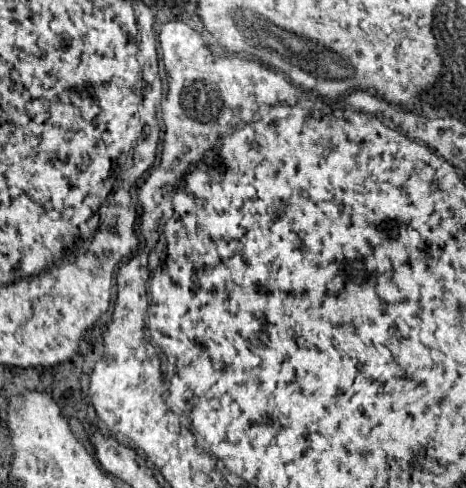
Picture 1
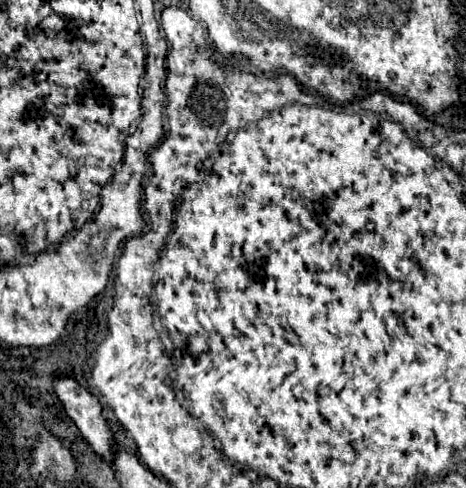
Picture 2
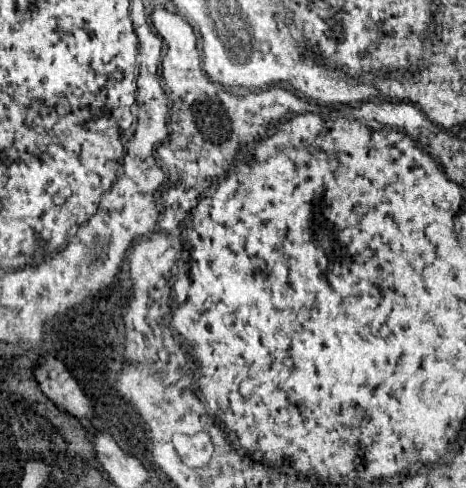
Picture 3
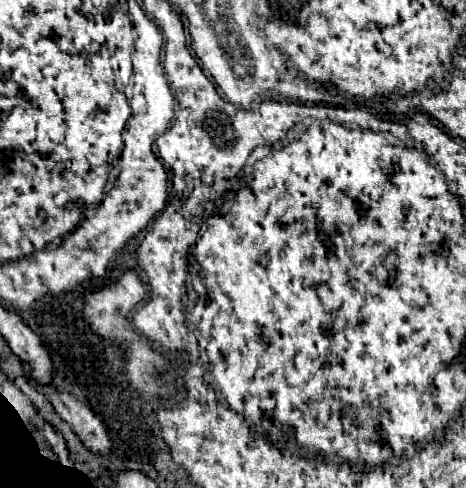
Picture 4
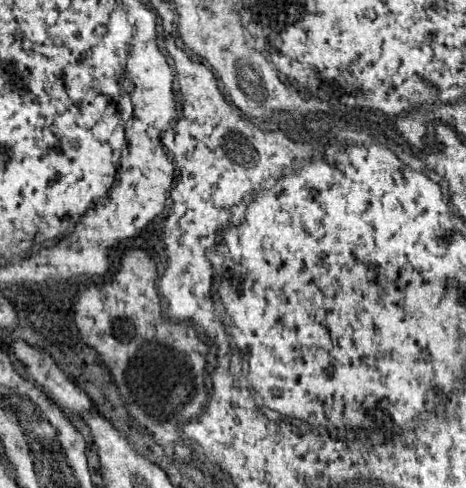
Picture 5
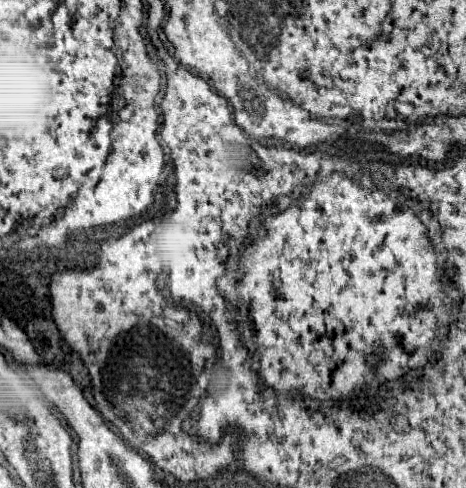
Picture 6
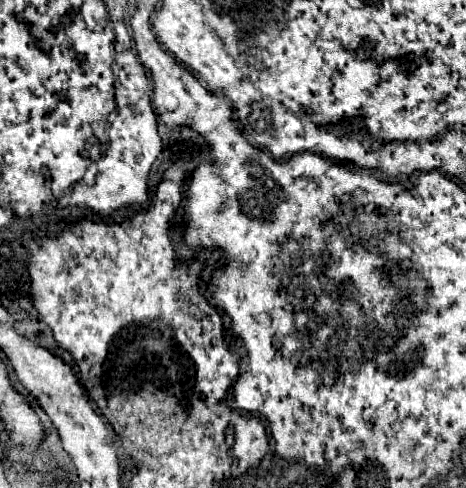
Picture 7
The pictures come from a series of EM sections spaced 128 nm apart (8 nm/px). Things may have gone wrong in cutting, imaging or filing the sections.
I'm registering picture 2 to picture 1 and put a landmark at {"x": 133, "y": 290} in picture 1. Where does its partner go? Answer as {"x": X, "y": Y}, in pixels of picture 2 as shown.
{"x": 130, "y": 280}

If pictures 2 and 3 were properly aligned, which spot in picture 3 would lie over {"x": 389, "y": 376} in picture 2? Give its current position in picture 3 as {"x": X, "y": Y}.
{"x": 395, "y": 379}

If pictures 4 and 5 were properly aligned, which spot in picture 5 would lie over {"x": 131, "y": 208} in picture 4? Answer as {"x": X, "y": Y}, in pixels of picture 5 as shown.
{"x": 139, "y": 212}

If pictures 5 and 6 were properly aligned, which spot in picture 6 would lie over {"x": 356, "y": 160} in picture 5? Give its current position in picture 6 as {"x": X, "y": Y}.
{"x": 349, "y": 160}

